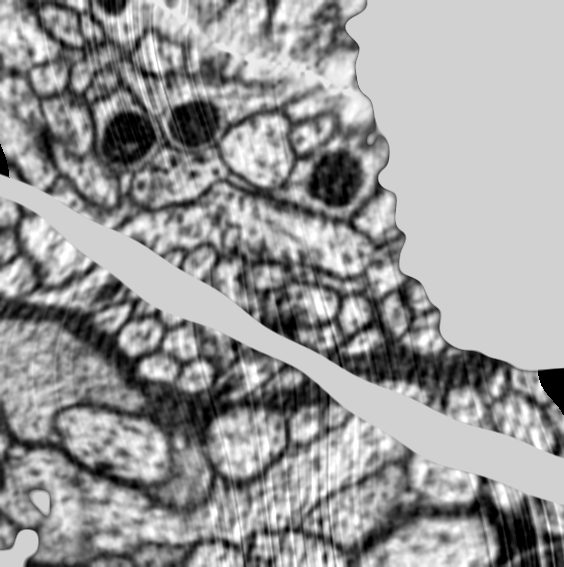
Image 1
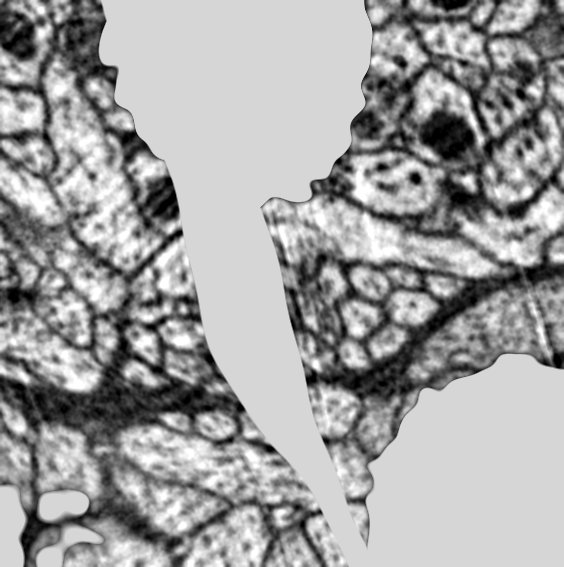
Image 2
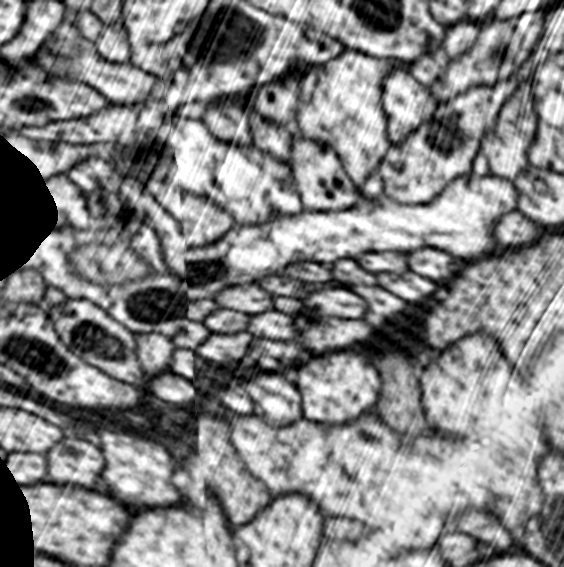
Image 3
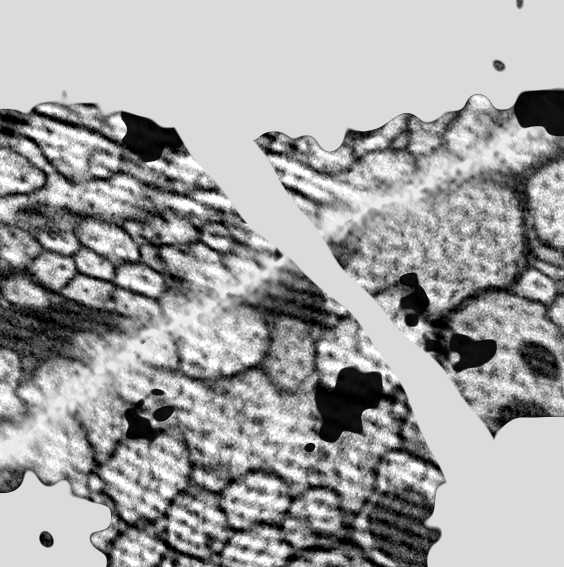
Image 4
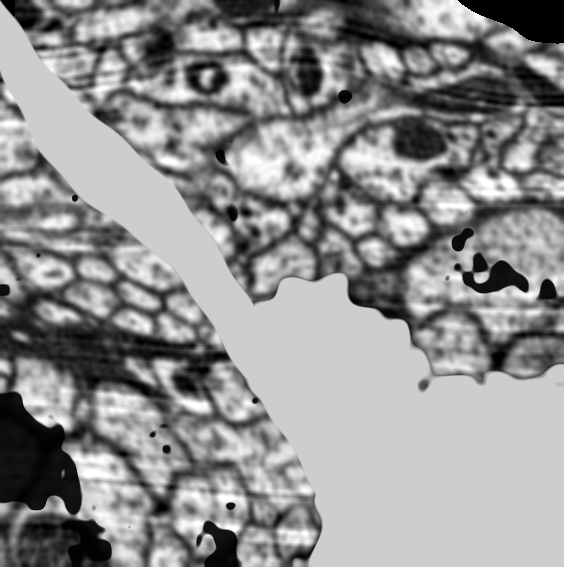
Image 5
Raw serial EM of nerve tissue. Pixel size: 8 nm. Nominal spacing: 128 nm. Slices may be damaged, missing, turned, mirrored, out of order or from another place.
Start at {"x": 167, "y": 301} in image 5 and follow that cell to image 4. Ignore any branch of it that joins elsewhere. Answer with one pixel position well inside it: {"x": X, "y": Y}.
{"x": 139, "y": 278}

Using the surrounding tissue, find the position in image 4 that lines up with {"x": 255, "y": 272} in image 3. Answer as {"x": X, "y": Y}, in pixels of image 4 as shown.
{"x": 136, "y": 223}

